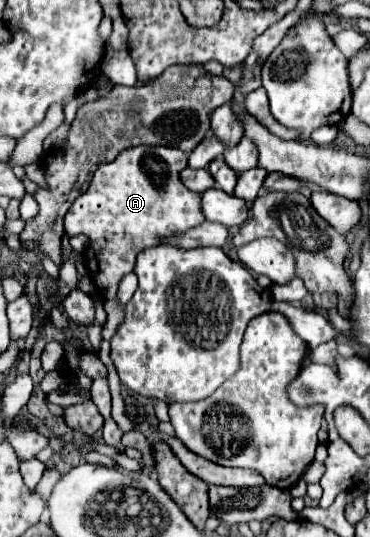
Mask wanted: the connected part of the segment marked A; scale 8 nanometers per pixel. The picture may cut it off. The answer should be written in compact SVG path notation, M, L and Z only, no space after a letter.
M130 147L112 163L96 169L88 191L82 193L66 213L66 235L74 237L76 233L84 233L90 239L84 261L94 285L106 301L104 311L108 319L102 329L104 341L110 341L124 321L124 305L116 303L116 291L120 279L134 269L136 255L150 245L158 245L158 237L184 233L204 221L200 195L186 189L178 177L186 165L188 155L176 147Z

